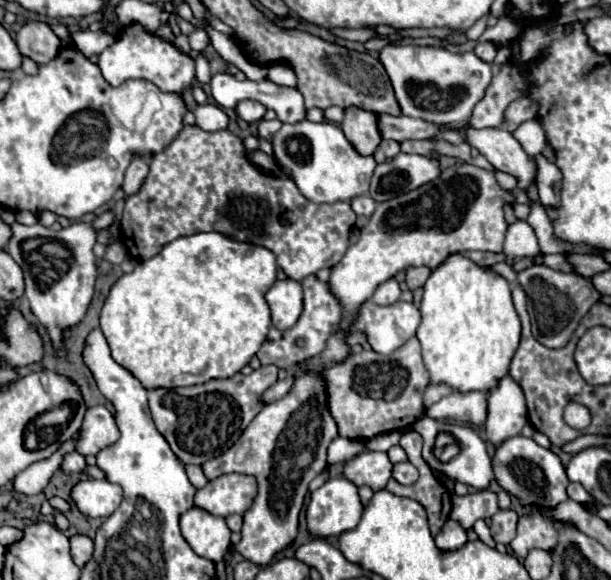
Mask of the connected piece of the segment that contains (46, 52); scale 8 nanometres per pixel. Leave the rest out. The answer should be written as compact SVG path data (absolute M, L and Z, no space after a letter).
M28 22L16 34L18 50L36 64L48 64L60 52L60 40L44 22Z

